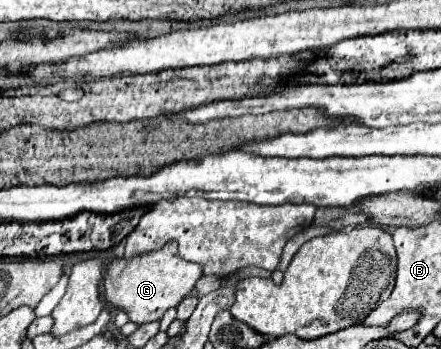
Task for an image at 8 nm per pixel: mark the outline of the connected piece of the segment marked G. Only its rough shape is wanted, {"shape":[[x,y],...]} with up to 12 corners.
{"shape":[[177,241],[107,265],[105,297],[137,325],[177,307],[203,267]]}

